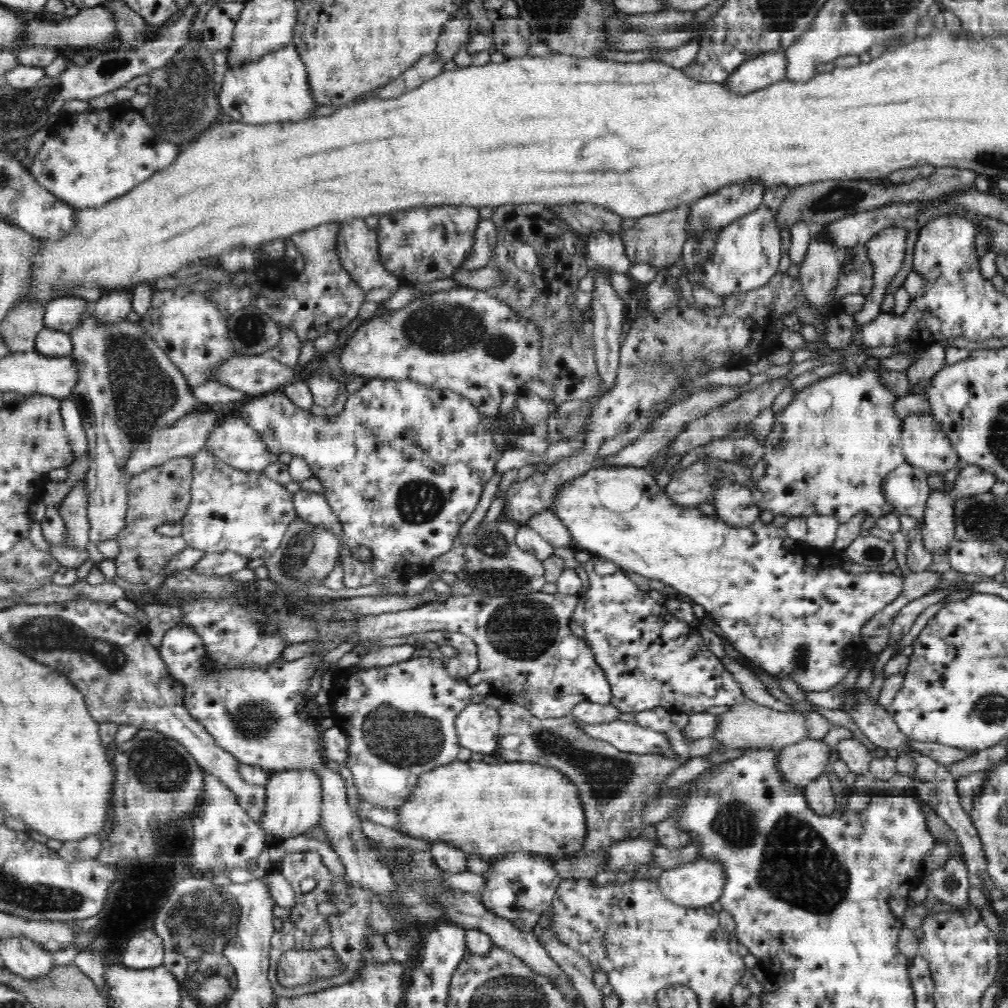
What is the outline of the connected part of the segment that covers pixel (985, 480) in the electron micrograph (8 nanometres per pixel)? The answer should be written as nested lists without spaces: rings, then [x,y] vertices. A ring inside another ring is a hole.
[[[967,464],[958,474],[952,490],[948,494],[954,497],[974,496],[975,493],[989,492],[997,478],[976,465]]]

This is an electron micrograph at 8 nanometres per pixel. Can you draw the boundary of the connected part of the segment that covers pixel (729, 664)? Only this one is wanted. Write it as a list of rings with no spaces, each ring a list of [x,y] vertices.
[[[724,655],[720,659],[724,667],[736,678],[736,682],[740,684],[740,689],[747,699],[780,712],[795,711],[792,705],[785,704],[766,692],[766,687],[763,684],[758,684],[758,680],[754,680],[754,676],[750,676],[750,672],[742,672],[742,668],[738,668],[738,661],[734,658]]]

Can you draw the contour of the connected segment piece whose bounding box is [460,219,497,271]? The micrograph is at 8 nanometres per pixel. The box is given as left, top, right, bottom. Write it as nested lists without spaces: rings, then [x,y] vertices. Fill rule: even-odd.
[[[481,219],[474,234],[474,246],[460,268],[476,270],[489,266],[492,261],[493,251],[497,245],[497,228],[491,219]]]

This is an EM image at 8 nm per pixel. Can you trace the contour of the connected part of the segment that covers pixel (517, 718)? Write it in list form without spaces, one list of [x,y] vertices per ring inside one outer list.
[[[504,702],[498,708],[499,730],[495,741],[495,758],[510,763],[530,763],[551,768],[564,775],[575,785],[586,819],[587,836],[583,842],[583,852],[608,851],[614,844],[641,837],[645,823],[642,814],[645,805],[658,797],[663,783],[672,772],[681,768],[682,762],[672,759],[671,755],[634,754],[618,750],[612,744],[592,737],[577,724],[570,712],[561,717],[540,719],[518,703]]]

